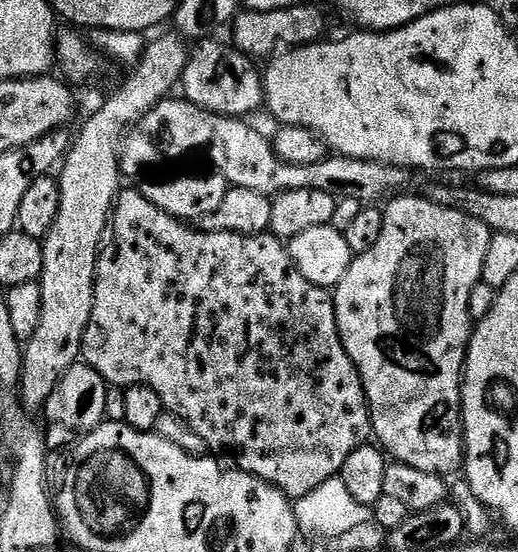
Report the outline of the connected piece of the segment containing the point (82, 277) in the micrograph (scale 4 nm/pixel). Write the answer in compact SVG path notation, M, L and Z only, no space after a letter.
M172 34L173 36L161 36L158 40L150 39L145 46L145 53L141 56L141 60L132 69L133 72L129 76L129 81L86 122L81 128L81 133L75 136L72 141L71 147L64 157L63 163L59 168L59 183L61 186L61 198L59 200L59 218L55 218L55 226L51 226L51 230L45 235L43 241L43 274L39 281L41 285L41 293L43 294L43 314L39 316L39 330L35 330L35 334L31 337L28 342L24 345L23 355L21 358L21 382L19 385L19 397L20 403L24 405L26 409L37 410L44 409L47 398L51 398L51 390L55 390L55 386L59 386L59 378L63 378L63 374L67 374L67 370L71 365L78 363L82 359L81 348L83 347L83 334L87 330L87 322L91 322L91 310L93 309L93 299L95 298L95 282L97 281L97 258L101 255L102 244L107 236L107 229L111 224L111 217L113 215L113 205L117 203L117 197L122 191L123 185L123 173L121 170L121 145L133 125L139 123L160 100L166 99L170 95L169 92L172 88L176 89L181 82L181 76L185 72L185 67L189 61L189 53L191 51L190 45L186 43L180 35Z

